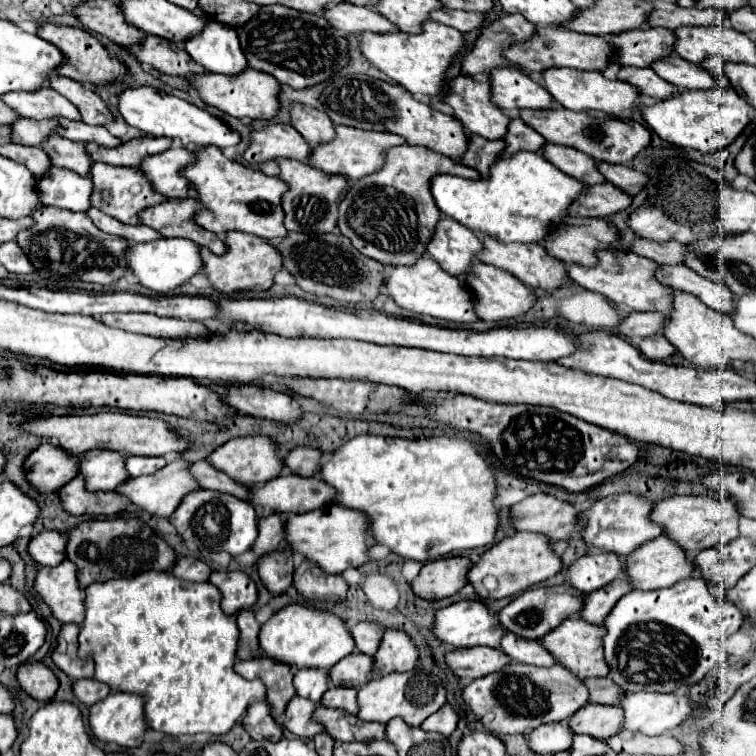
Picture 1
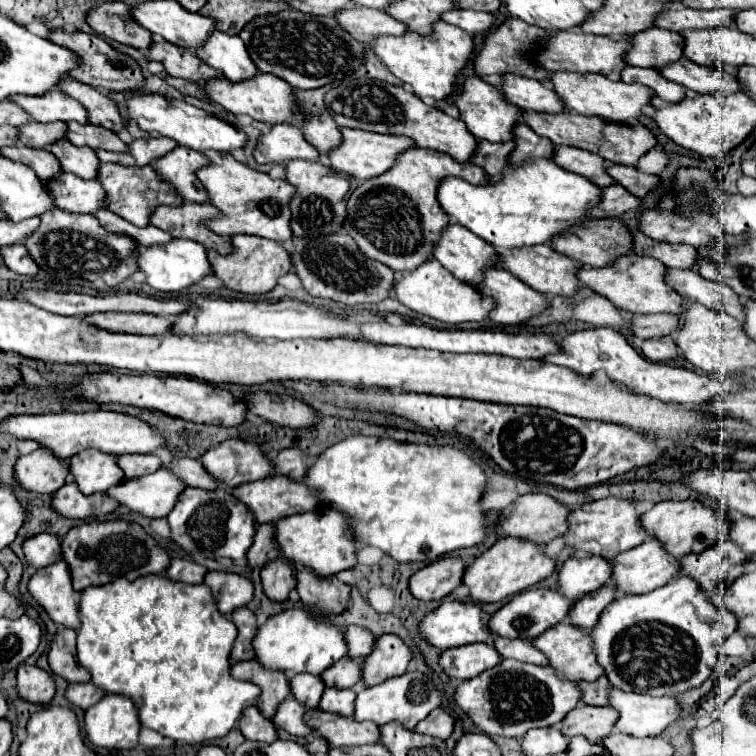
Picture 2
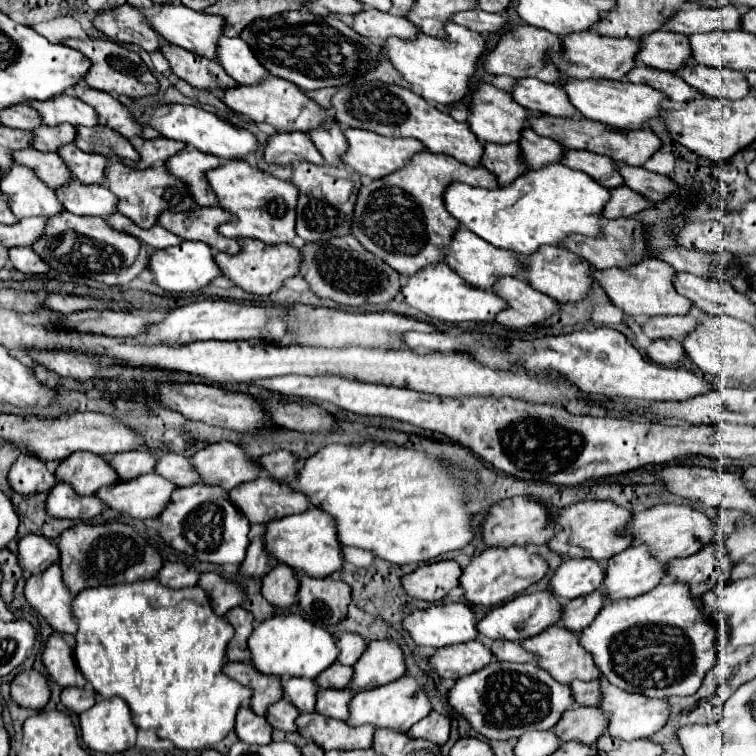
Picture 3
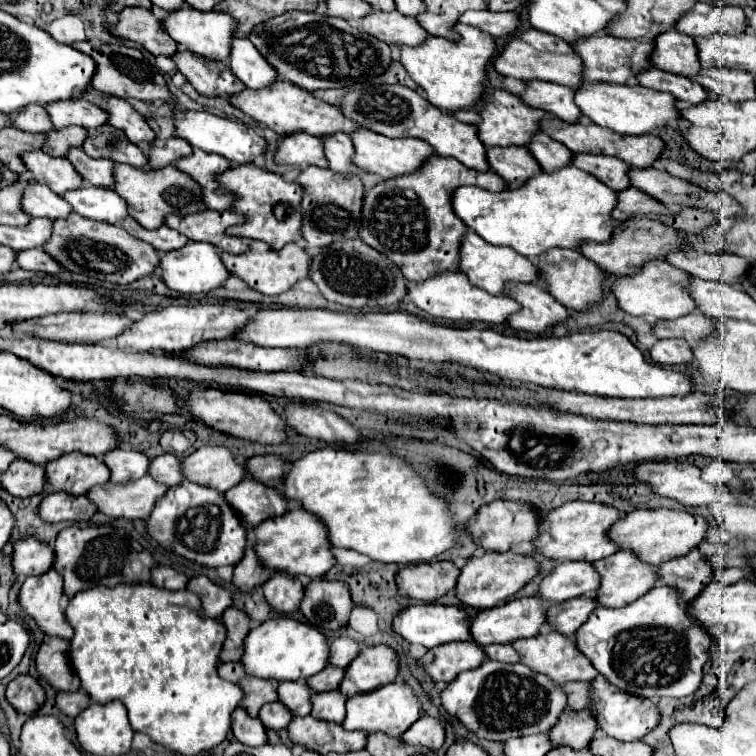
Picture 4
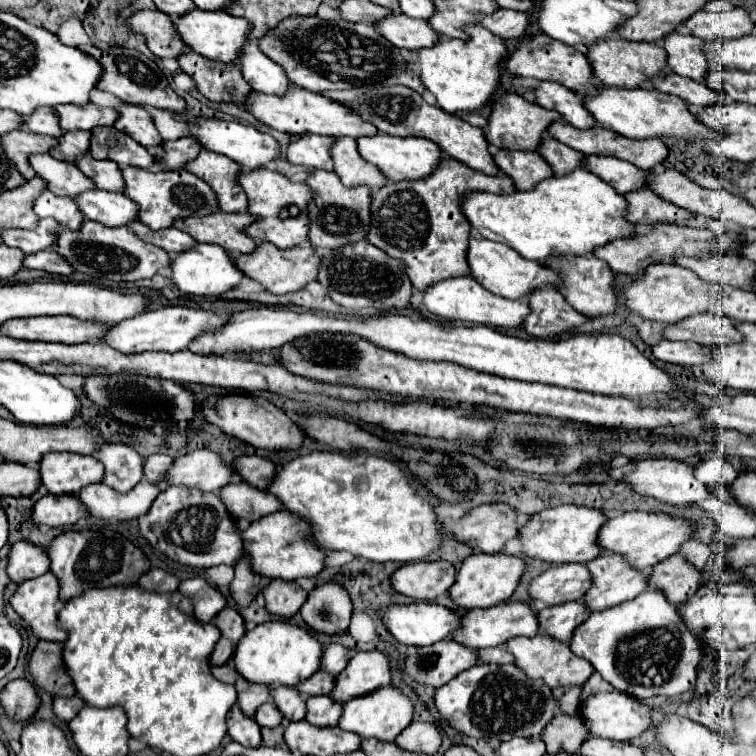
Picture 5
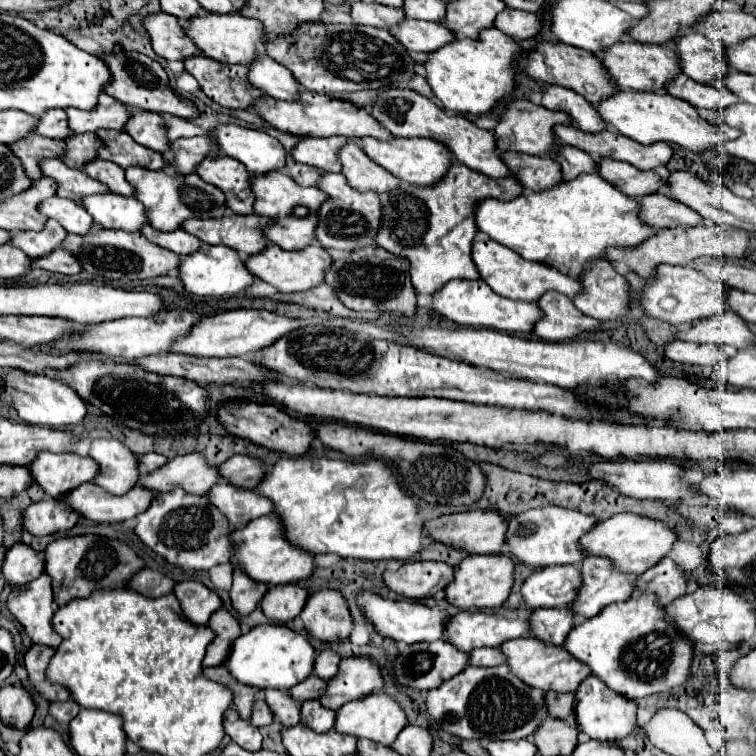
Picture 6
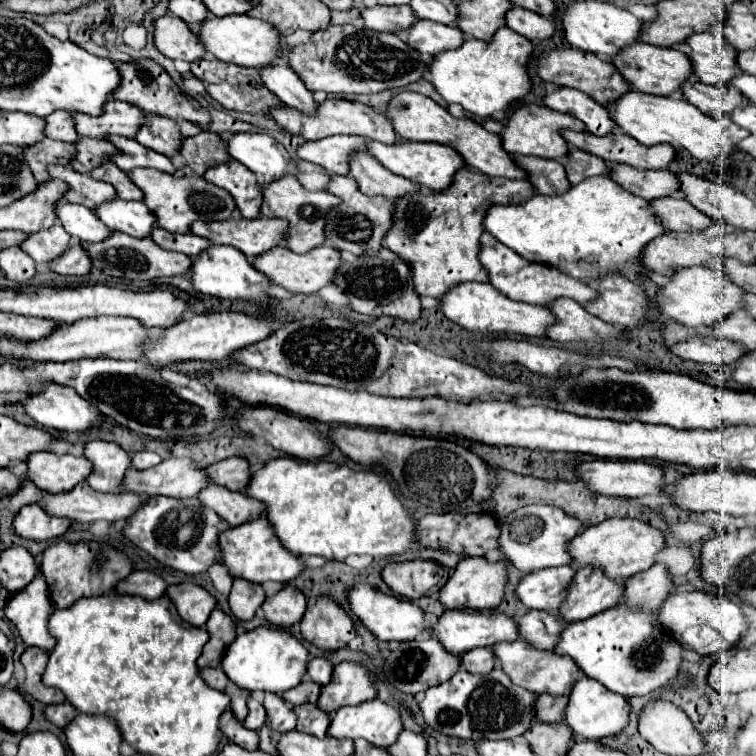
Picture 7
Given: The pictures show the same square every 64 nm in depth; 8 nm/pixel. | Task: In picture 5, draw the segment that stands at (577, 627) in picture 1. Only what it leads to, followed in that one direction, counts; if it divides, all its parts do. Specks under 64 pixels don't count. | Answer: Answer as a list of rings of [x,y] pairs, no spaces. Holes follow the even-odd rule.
[[[536,634],[534,638],[508,640],[506,646],[508,646],[508,652],[512,652],[516,656],[516,666],[524,668],[524,672],[528,676],[532,676],[534,680],[542,678],[546,684],[550,684],[550,688],[570,686],[570,684],[582,686],[584,680],[588,680],[594,674],[594,668],[588,660],[576,656],[566,642],[554,640],[552,636],[546,636],[546,634]]]

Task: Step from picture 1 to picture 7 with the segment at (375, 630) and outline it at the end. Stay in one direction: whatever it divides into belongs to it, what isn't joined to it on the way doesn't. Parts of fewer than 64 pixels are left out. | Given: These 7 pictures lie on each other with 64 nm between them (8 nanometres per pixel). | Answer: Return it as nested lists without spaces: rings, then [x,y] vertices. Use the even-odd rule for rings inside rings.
[[[316,656],[308,662],[308,678],[318,682],[320,686],[326,686],[330,682],[334,664],[326,656]]]

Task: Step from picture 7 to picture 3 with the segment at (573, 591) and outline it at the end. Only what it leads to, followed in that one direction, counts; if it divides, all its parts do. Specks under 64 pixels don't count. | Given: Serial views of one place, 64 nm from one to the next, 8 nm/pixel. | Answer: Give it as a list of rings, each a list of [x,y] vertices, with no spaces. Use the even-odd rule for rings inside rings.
[[[636,544],[626,548],[624,552],[612,556],[606,562],[606,578],[604,578],[604,592],[608,592],[608,600],[622,600],[622,598],[634,598],[640,594],[650,592],[656,588],[662,578],[666,576],[666,564],[656,560],[646,544]]]

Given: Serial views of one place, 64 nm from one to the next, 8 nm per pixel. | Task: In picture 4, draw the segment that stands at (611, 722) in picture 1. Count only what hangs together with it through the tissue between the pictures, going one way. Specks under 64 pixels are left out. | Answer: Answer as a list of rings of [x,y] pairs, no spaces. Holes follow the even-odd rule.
[[[566,708],[558,724],[548,732],[554,746],[586,748],[598,730],[598,722],[590,710],[570,710]]]

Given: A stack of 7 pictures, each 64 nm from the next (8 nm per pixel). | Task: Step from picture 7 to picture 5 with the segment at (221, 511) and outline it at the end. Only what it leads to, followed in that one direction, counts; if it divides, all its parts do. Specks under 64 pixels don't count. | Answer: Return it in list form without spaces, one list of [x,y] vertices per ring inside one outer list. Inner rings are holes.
[[[234,480],[232,484],[228,484],[228,488],[220,492],[220,500],[224,500],[228,512],[236,520],[248,520],[248,522],[256,522],[262,516],[282,510],[282,504],[274,494],[258,490],[244,480]]]

